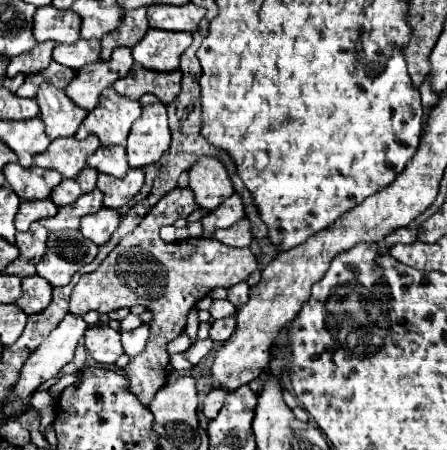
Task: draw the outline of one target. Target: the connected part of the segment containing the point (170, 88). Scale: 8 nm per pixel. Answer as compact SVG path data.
M134 64L128 76L120 78L114 84L114 88L132 100L138 100L142 94L154 94L160 102L168 104L180 92L180 78L182 78L180 70L156 74L156 70L144 70L144 66Z

